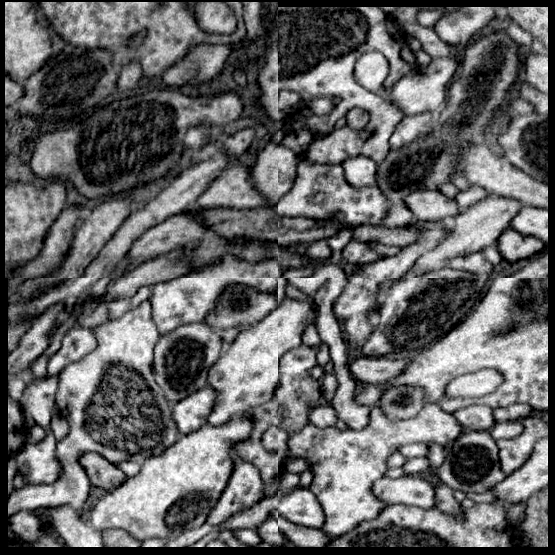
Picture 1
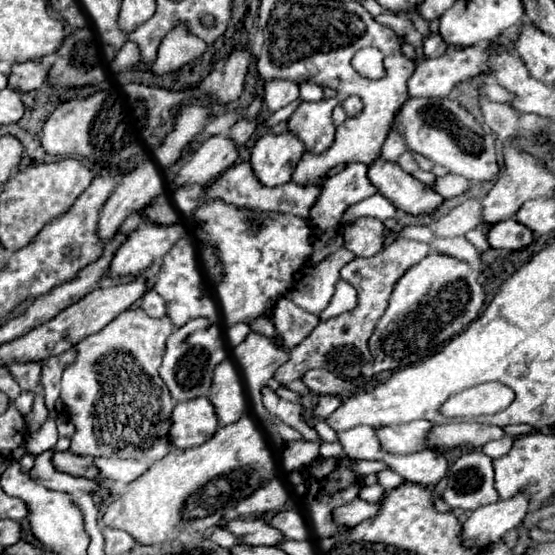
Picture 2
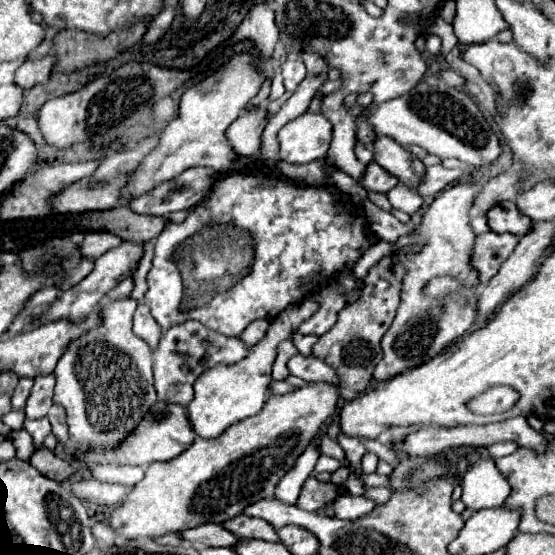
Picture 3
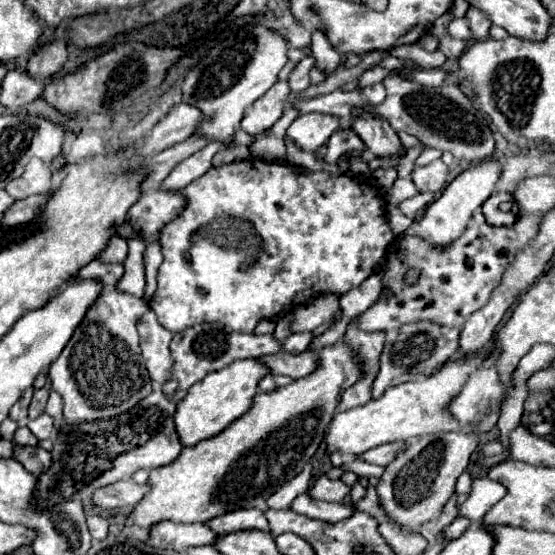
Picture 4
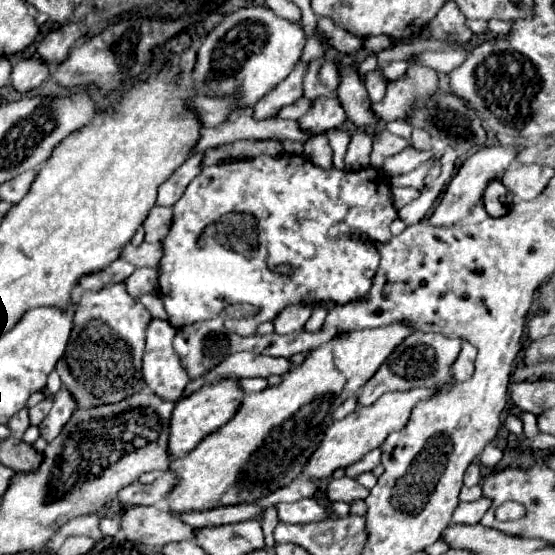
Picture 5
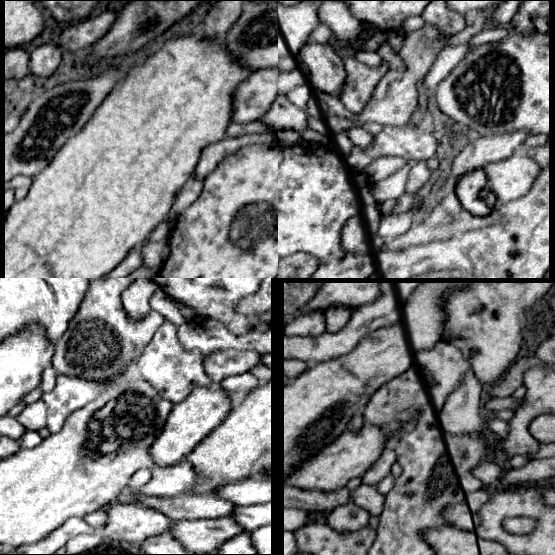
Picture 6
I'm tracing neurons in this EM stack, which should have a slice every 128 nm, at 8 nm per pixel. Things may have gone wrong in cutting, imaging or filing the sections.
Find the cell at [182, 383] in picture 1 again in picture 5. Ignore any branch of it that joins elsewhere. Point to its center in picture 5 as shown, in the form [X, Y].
[474, 282]

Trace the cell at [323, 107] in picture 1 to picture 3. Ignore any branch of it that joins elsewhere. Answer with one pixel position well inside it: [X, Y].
[316, 64]

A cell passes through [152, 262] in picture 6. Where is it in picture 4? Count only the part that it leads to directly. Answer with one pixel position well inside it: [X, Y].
[117, 251]

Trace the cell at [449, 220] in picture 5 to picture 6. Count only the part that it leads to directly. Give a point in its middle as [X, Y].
[490, 149]

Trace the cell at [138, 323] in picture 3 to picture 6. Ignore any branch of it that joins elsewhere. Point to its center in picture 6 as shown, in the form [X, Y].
[175, 373]

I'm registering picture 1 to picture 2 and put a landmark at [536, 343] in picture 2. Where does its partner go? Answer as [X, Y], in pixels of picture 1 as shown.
[536, 331]

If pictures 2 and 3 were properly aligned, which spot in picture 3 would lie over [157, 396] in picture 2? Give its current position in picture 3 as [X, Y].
[144, 402]

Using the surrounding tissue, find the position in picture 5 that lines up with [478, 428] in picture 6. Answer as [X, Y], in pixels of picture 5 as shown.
[481, 420]

